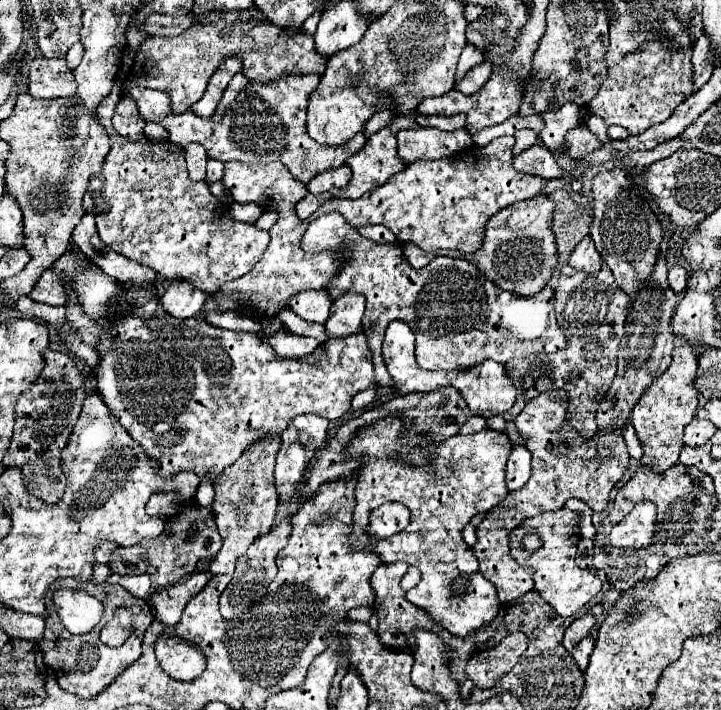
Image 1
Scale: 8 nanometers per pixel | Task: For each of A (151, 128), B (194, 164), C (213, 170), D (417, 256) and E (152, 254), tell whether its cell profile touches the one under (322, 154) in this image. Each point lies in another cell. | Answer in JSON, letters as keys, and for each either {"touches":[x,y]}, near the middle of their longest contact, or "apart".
{"A":{"touches":[160,125]},"B":{"touches":[201,145]},"C":{"touches":[217,159]},"D":"apart","E":{"touches":[176,144]}}

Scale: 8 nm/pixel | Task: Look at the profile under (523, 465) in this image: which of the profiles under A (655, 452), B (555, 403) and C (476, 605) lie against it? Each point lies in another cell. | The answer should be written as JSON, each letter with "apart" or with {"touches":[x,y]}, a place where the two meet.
{"A":"apart","B":{"touches":[530,469]},"C":{"touches":[505,469]}}

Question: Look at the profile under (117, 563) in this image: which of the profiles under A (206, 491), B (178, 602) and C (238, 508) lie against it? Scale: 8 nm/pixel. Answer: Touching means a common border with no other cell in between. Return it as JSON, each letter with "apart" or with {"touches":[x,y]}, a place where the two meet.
{"A":{"touches":[203,506]},"B":{"touches":[173,584]},"C":{"touches":[218,534]}}

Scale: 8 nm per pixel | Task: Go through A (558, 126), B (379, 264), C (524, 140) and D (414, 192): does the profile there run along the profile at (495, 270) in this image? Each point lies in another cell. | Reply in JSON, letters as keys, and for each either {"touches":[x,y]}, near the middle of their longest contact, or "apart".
{"A":"apart","B":{"touches":[496,284]},"C":"apart","D":{"touches":[498,212]}}

